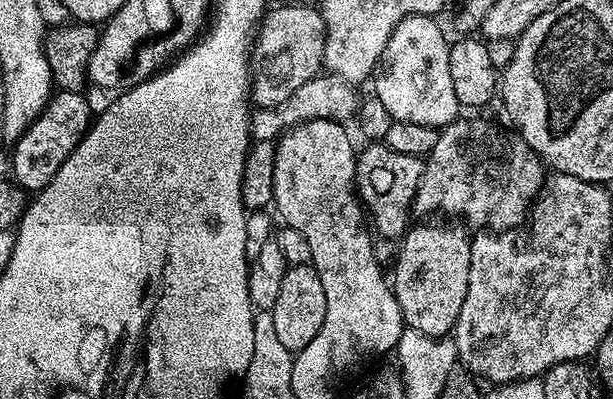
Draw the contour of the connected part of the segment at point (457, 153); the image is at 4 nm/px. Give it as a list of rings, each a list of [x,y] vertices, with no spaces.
[[[465,117],[452,121],[437,134],[437,142],[429,156],[424,158],[425,170],[413,200],[412,212],[450,213],[466,226],[477,231],[513,231],[526,220],[531,202],[542,192],[547,181],[547,169],[537,152],[528,145],[520,133],[512,128],[500,129],[493,121],[481,117]]]

